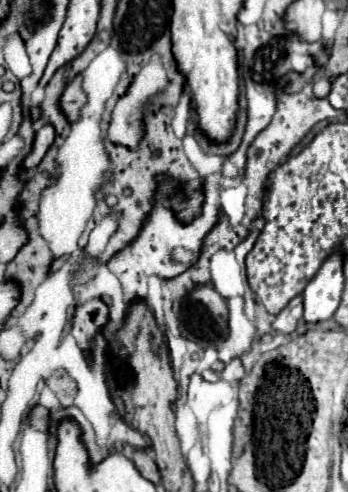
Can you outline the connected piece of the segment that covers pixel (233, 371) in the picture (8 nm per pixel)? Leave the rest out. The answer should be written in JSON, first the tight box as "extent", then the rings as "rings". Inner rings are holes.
{"extent":[222,358,244,382],"rings":[[[232,358],[232,362],[226,364],[224,372],[222,372],[222,378],[228,380],[228,382],[238,382],[242,376],[244,376],[244,366],[242,366],[242,360],[240,358]]]}

